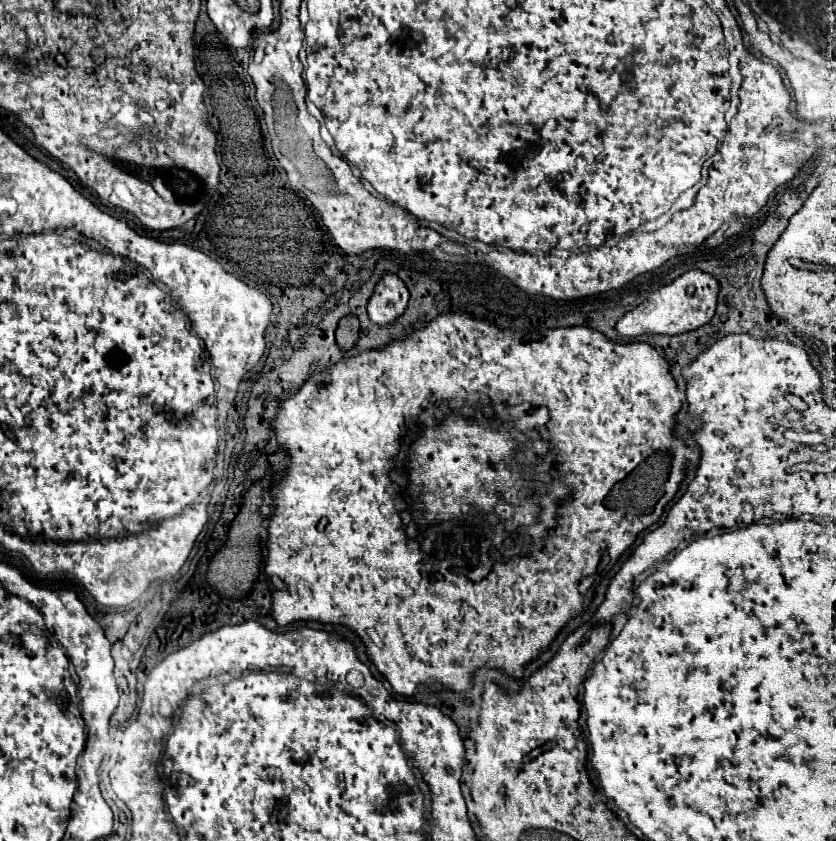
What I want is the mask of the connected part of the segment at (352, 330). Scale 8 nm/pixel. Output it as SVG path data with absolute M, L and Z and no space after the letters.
M344 316L338 322L338 330L336 330L336 342L342 350L350 350L356 340L358 340L358 332L360 332L360 324L356 316Z

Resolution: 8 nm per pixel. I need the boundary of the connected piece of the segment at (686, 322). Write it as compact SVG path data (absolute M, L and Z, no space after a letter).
M688 270L678 276L672 284L662 286L648 300L644 300L634 310L626 312L616 324L616 330L626 338L636 338L640 334L682 334L708 324L716 310L718 280L702 270Z

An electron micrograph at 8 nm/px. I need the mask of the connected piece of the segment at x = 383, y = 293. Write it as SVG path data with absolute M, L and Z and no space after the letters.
M384 274L368 300L368 316L374 324L392 324L404 314L408 288L396 274Z

